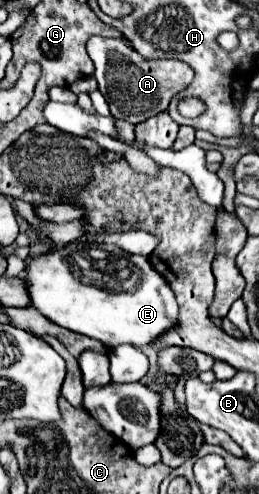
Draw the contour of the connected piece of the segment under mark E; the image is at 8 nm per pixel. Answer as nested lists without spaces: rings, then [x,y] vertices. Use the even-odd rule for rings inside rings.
[[[69,244],[53,254],[43,252],[41,256],[31,260],[27,282],[29,282],[31,302],[39,312],[43,312],[43,316],[47,316],[55,324],[65,326],[73,332],[101,340],[107,348],[115,348],[121,344],[131,344],[135,348],[141,348],[145,344],[155,342],[161,334],[165,334],[167,330],[179,324],[179,318],[177,318],[179,304],[167,280],[151,266],[147,256],[127,254],[125,250],[119,250],[119,246]]]

